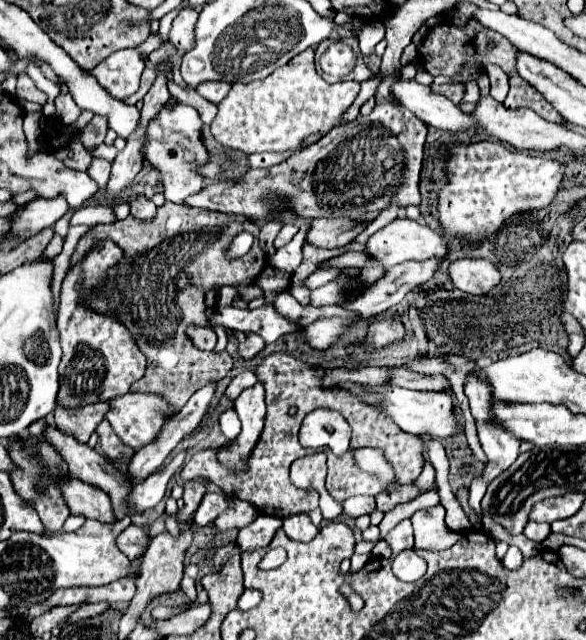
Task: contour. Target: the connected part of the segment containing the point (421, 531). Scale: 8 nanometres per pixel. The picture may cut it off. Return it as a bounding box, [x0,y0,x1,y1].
[410,505,462,551]

